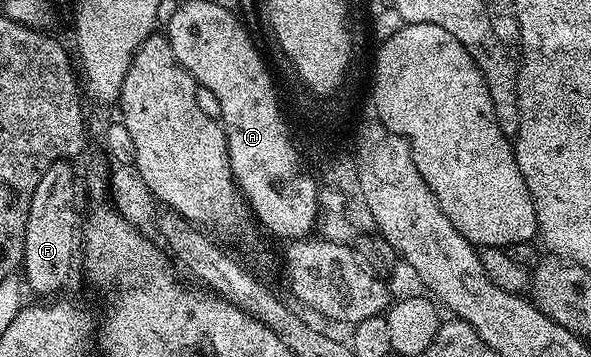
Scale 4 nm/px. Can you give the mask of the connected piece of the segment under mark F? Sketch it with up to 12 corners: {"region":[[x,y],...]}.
{"region":[[49,166],[32,194],[22,276],[38,296],[76,252],[74,172]]}

